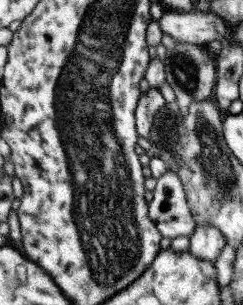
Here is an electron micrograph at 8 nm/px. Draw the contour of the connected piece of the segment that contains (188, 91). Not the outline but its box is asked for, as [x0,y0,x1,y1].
[164,40,216,114]

